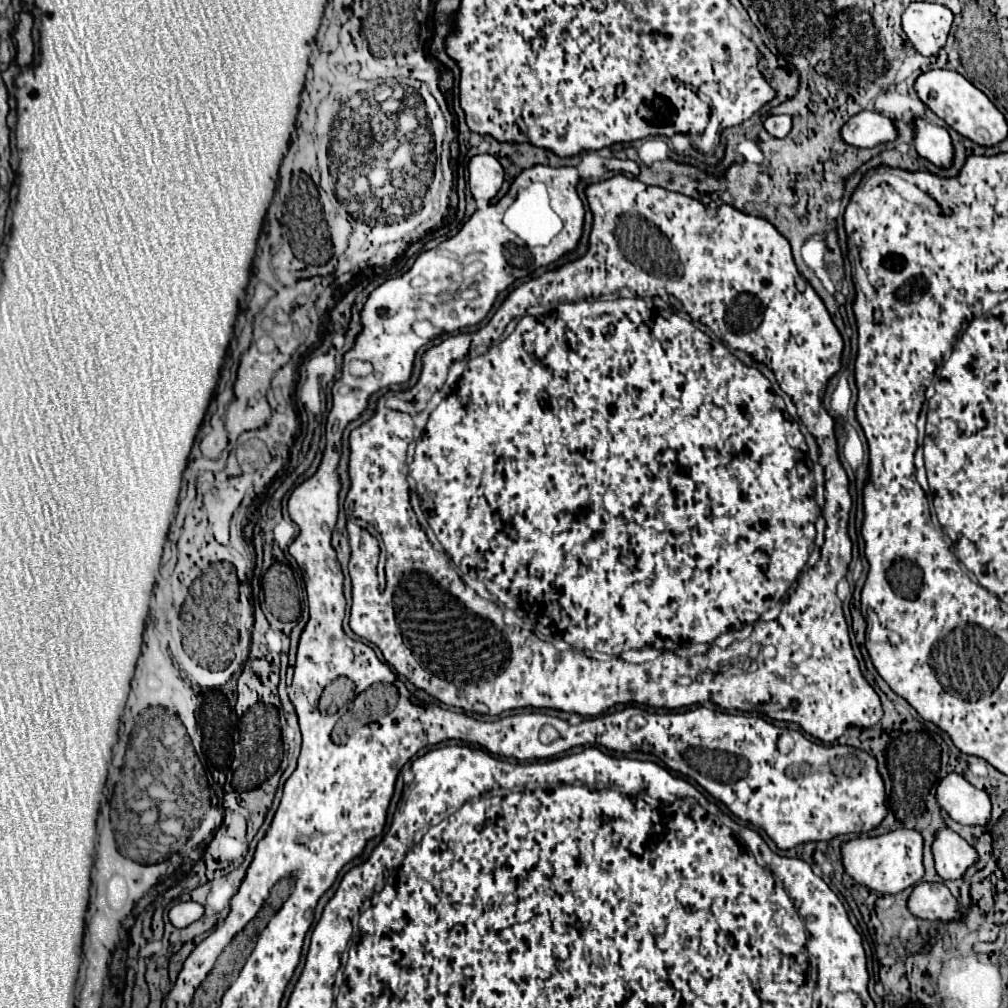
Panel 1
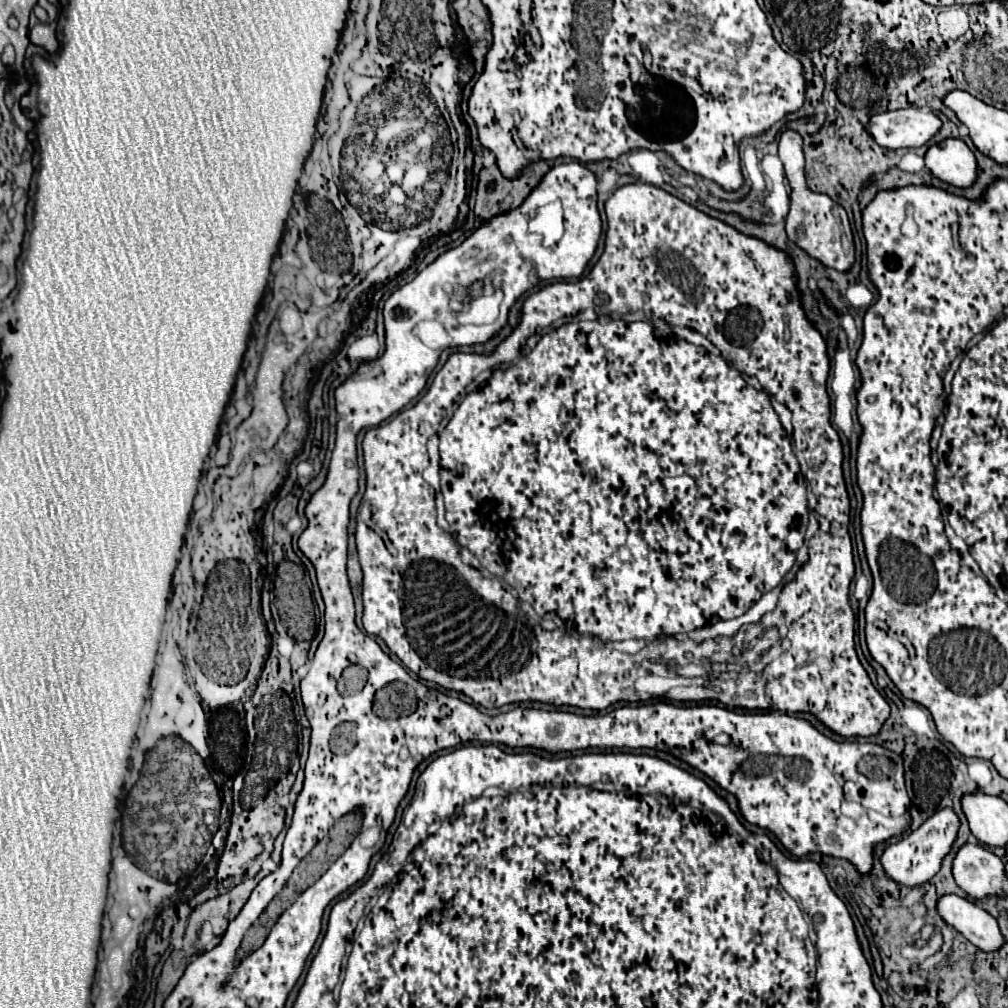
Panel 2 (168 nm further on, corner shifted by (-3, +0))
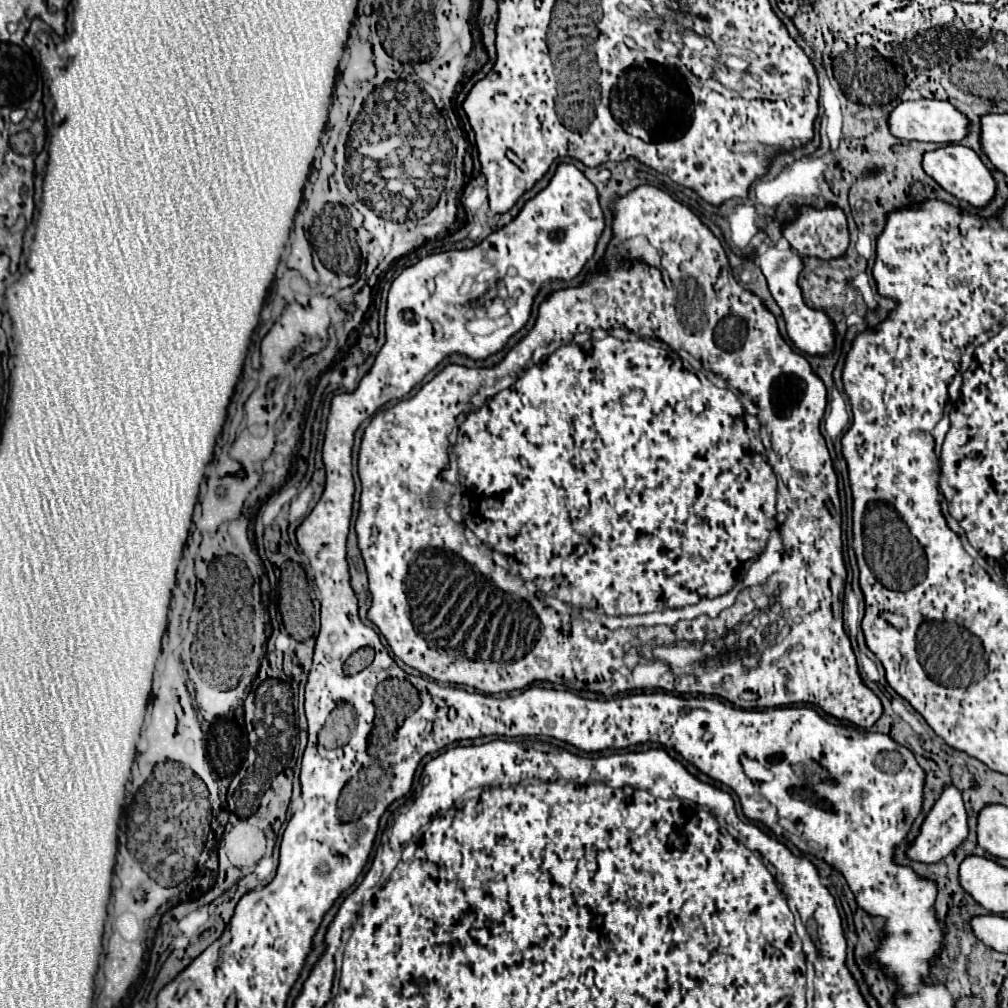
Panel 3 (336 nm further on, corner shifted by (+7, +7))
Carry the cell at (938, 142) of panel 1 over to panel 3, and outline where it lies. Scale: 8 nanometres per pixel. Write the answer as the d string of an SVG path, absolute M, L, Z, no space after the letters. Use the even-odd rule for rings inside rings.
M948 144L944 148L938 148L934 152L926 152L924 156L924 170L928 176L932 176L946 192L956 196L958 200L968 202L976 208L986 208L992 198L996 196L996 180L992 172L986 168L986 164L980 160L980 156L962 146L962 144Z

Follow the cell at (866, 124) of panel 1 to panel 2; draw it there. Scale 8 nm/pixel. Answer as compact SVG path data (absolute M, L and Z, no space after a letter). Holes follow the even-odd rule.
M898 109L872 115L866 131L880 147L900 149L928 143L940 125L940 119L928 109Z

